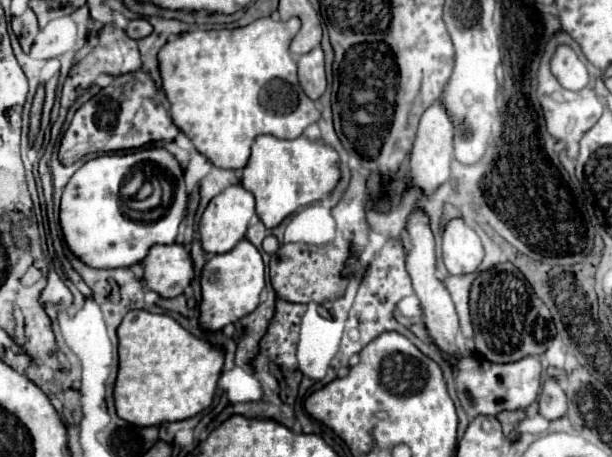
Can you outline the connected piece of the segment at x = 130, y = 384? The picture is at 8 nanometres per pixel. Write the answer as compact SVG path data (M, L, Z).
M129 311L117 327L119 373L113 389L117 415L137 427L189 419L213 401L223 367L223 351L193 337L169 315Z

